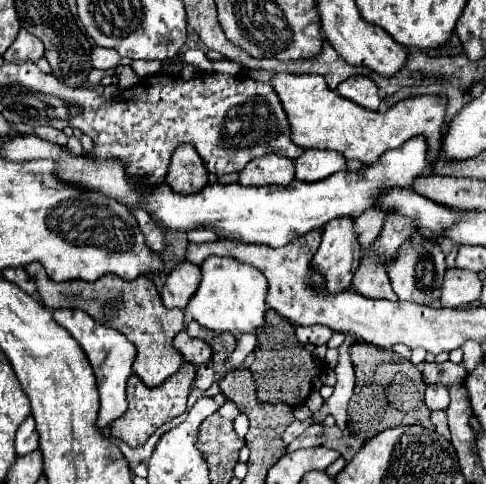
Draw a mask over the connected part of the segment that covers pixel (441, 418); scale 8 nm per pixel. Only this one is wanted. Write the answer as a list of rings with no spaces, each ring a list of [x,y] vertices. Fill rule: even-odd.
[[[445,410],[431,412],[431,422],[433,422],[437,434],[441,434],[443,438],[449,440],[449,428],[447,428],[447,414],[445,414]]]

